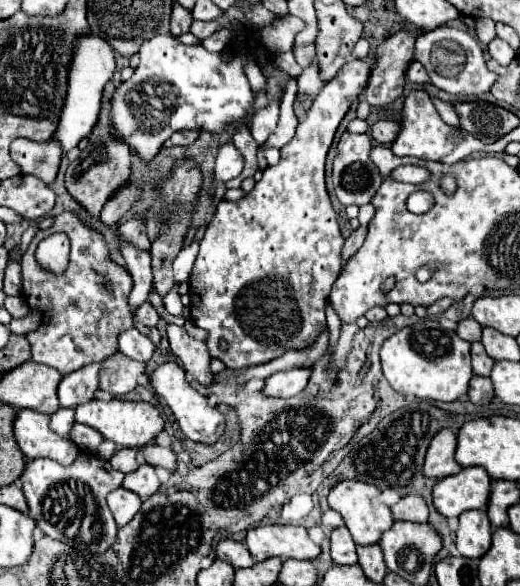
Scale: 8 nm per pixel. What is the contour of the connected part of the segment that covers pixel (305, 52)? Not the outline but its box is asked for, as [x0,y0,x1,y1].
[293,45,315,67]

